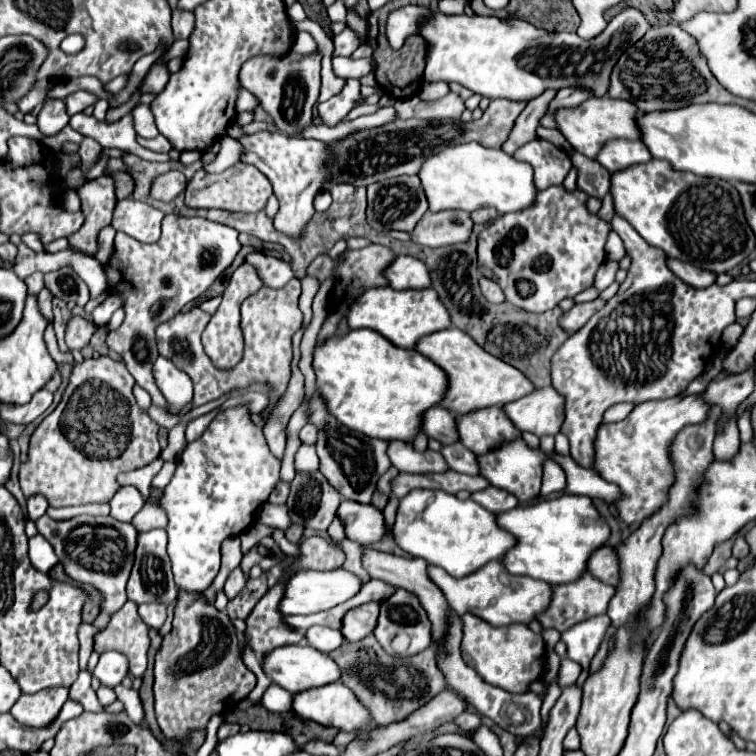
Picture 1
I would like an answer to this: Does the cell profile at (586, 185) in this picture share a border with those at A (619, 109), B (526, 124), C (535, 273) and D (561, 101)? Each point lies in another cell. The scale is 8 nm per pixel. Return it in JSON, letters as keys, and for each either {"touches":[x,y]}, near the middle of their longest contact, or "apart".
{"A":{"touches":[584,155]},"B":"apart","C":{"touches":[582,190]},"D":"apart"}

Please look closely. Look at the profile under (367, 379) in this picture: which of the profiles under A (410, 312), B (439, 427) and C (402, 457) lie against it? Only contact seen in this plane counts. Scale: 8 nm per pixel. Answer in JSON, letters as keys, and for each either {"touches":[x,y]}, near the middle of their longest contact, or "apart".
{"A":{"touches":[383,336]},"B":{"touches":[424,414]},"C":{"touches":[400,440]}}

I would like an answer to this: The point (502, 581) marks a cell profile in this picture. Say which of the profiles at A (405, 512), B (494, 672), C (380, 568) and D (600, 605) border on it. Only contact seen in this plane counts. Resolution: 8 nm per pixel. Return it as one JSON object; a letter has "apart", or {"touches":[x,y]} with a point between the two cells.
{"A":{"touches":[465,575]},"B":{"touches":[491,623]},"C":{"touches":[438,586]},"D":{"touches":[549,603]}}

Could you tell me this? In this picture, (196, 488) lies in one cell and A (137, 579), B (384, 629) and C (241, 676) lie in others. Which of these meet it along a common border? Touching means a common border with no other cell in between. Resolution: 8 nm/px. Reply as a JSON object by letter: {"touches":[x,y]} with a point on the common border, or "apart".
{"A":{"touches":[170,561]},"B":"apart","C":{"touches":[189,592]}}

